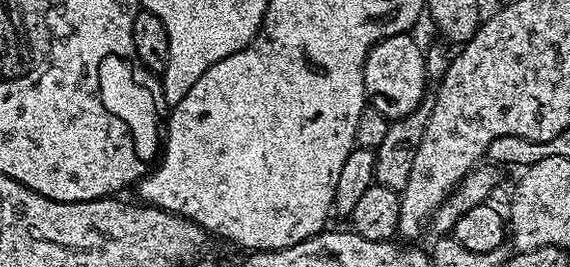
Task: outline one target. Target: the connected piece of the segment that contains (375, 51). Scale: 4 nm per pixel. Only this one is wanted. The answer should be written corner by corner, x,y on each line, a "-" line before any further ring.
411,34
392,35
370,49
364,62
364,90
370,107
389,121
406,117
423,101
424,55

